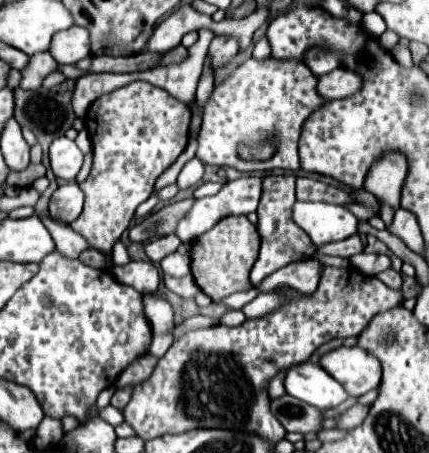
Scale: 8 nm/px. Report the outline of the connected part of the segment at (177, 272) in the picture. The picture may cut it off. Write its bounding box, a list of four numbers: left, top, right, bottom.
[161,252,191,278]

